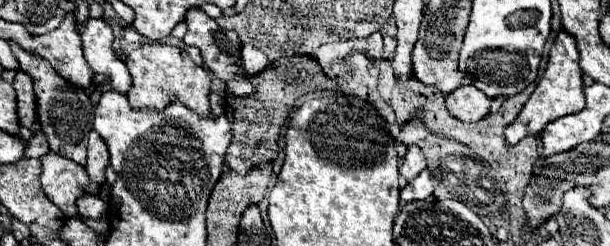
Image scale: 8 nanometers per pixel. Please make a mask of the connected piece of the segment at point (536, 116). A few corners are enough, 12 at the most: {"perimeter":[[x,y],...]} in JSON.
{"perimeter":[[564,29],[510,145],[584,109],[580,53]]}

